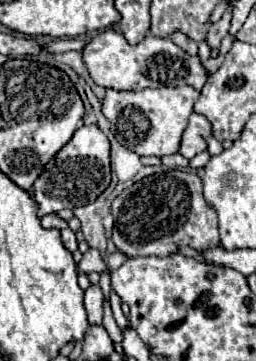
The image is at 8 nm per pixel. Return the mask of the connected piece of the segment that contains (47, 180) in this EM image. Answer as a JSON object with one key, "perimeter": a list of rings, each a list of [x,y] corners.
{"perimeter":[[[93,124],[81,126],[73,138],[57,152],[57,156],[45,166],[45,172],[33,184],[35,200],[39,204],[39,214],[45,216],[49,212],[57,212],[63,208],[77,208],[97,200],[99,194],[111,182],[111,164],[109,164],[109,140],[107,136]]]}

